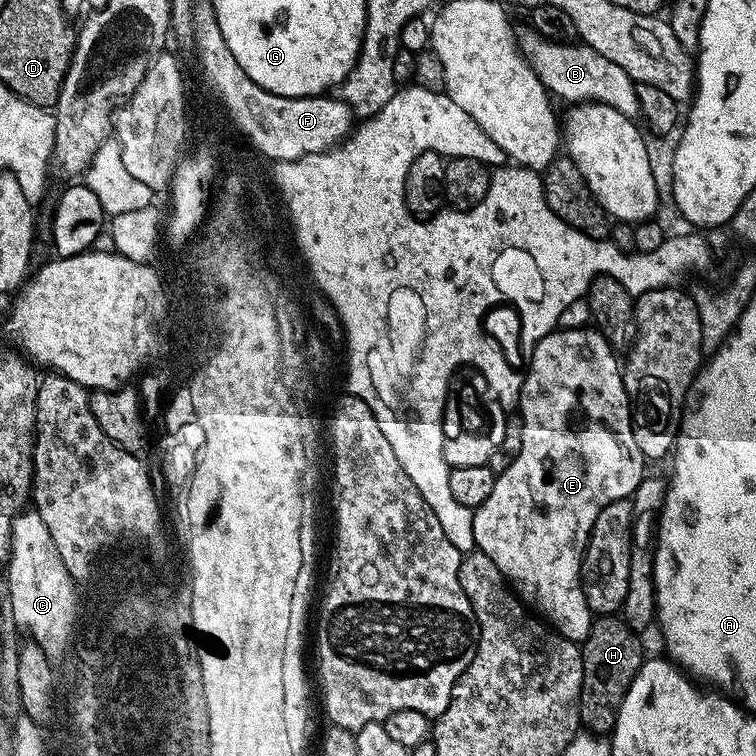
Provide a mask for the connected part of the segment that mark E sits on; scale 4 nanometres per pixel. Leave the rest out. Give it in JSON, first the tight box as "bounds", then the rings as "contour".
{"bounds":[472,326,646,642],"contour":[[[592,326],[553,330],[536,343],[534,354],[526,365],[524,388],[520,391],[520,403],[518,405],[518,414],[524,420],[522,450],[516,456],[511,457],[509,464],[512,465],[505,472],[501,471],[497,475],[496,485],[490,494],[490,498],[486,498],[486,502],[482,502],[482,506],[475,509],[472,514],[476,548],[484,552],[486,558],[490,558],[490,562],[494,562],[494,566],[498,566],[500,573],[504,575],[505,580],[510,582],[511,587],[515,589],[525,605],[531,606],[545,621],[555,625],[561,636],[577,642],[583,642],[590,634],[594,619],[580,585],[580,570],[586,560],[588,535],[592,533],[592,527],[598,518],[598,514],[602,514],[604,508],[610,506],[610,502],[629,499],[630,493],[642,483],[646,475],[645,458],[638,450],[638,442],[634,442],[632,409],[628,402],[628,392],[624,388],[622,364],[621,361],[616,361],[616,356],[617,353],[608,344],[608,339]]]}

